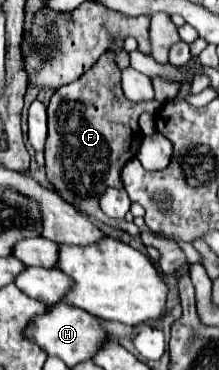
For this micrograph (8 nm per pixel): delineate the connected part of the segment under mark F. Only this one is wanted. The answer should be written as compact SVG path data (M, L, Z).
M113 52L103 54L79 80L55 90L47 108L49 136L45 146L47 180L55 186L55 192L81 214L137 238L141 234L139 228L125 220L107 218L99 208L99 198L107 188L123 188L121 170L135 158L143 138L137 118L141 112L157 110L159 106L157 100L151 100L149 104L131 104L123 96L121 70L115 64Z

